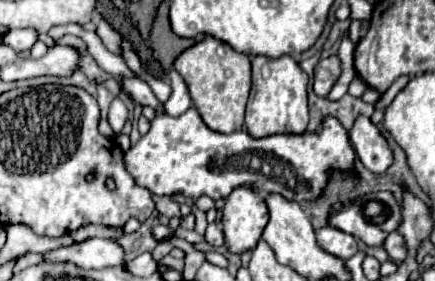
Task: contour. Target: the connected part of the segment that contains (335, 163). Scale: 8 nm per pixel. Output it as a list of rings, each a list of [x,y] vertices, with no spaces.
[[[190,106],[178,118],[158,114],[152,120],[150,132],[124,154],[124,162],[136,184],[158,196],[184,194],[198,200],[204,194],[220,200],[230,196],[234,188],[246,186],[260,196],[280,192],[288,200],[312,202],[322,194],[330,170],[352,170],[354,150],[346,130],[332,116],[322,122],[318,134],[274,134],[256,140],[246,130],[232,134],[210,130],[198,110]]]

